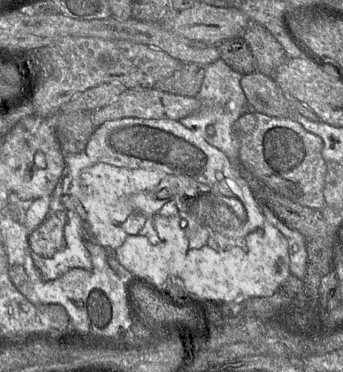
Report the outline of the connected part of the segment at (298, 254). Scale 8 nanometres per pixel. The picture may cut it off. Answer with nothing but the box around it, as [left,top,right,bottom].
[261,203,307,280]

